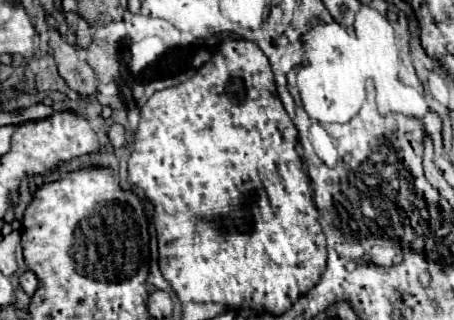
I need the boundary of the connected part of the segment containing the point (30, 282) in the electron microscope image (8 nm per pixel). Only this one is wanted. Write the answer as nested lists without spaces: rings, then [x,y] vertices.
[[[25,271],[23,275],[19,275],[19,285],[21,285],[21,289],[23,289],[27,295],[33,295],[35,289],[37,289],[37,277],[35,277],[35,273]]]

